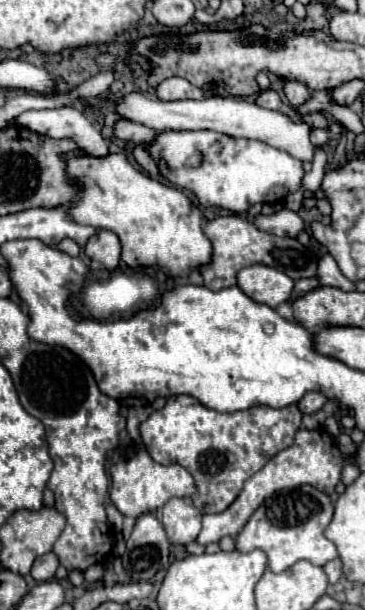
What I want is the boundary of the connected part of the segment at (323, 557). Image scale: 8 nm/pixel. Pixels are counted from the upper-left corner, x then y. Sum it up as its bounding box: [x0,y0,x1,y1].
[236,485,338,573]

